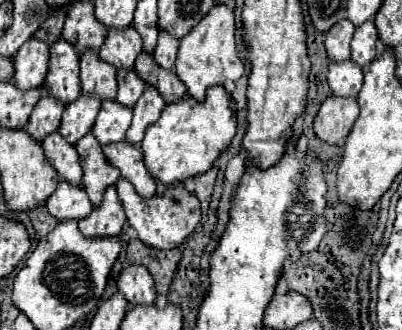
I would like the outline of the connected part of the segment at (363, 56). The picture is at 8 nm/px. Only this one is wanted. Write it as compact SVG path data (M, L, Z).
M367 21L355 29L351 41L351 61L365 69L375 57L377 57L377 29L373 21Z

